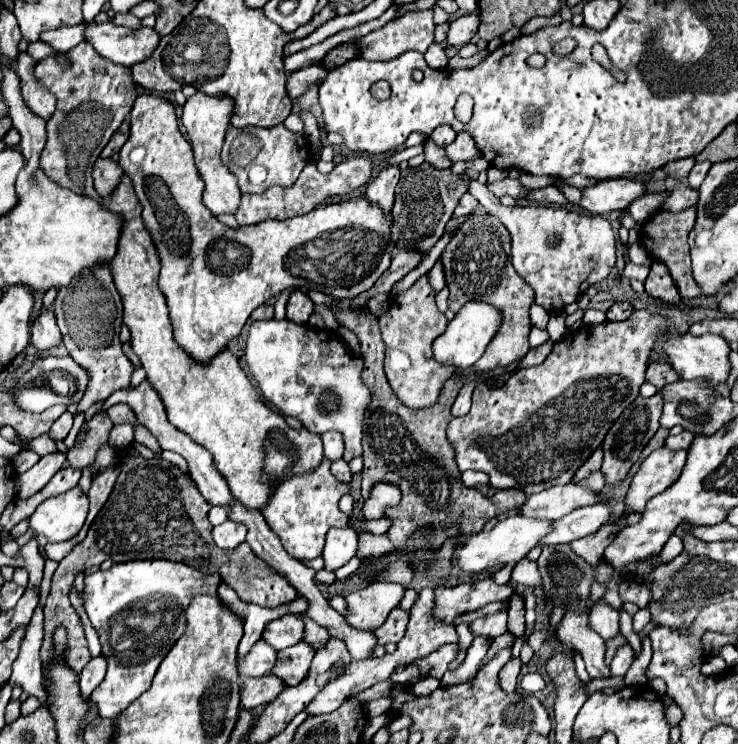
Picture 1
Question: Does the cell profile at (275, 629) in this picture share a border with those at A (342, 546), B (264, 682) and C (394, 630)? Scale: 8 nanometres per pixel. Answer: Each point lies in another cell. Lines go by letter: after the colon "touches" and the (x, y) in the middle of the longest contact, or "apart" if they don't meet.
A: apart
B: apart
C: apart

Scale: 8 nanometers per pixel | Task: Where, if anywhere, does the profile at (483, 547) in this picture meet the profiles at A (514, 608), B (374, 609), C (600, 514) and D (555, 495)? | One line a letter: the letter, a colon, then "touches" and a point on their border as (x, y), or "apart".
A: apart
B: apart
C: touches (546, 533)
D: touches (532, 517)

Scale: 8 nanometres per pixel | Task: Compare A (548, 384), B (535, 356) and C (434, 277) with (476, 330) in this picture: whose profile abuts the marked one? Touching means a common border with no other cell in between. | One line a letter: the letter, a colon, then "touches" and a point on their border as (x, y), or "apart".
A: apart
B: apart
C: apart

